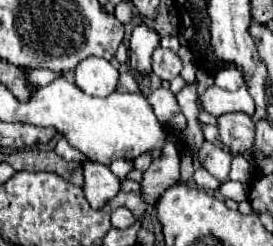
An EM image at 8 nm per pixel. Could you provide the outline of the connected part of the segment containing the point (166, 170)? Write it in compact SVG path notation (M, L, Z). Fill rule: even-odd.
M168 142L162 150L162 156L150 164L150 168L144 172L140 180L142 196L146 198L146 204L152 206L166 188L170 188L174 182L180 180L180 144Z

